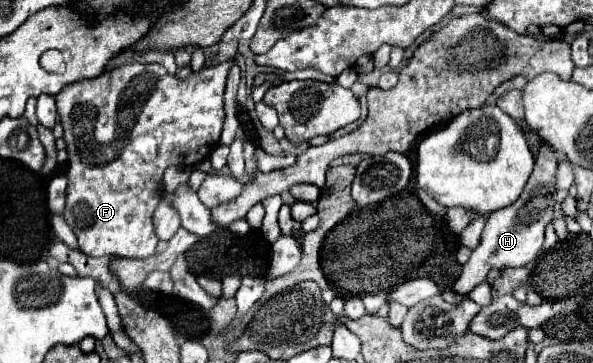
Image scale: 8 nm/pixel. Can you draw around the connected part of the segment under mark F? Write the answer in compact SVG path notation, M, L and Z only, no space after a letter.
M233 60L203 68L187 80L179 80L161 68L161 64L125 64L111 74L105 72L91 80L69 84L61 96L55 96L57 110L65 128L69 168L67 168L67 206L65 222L77 234L81 252L89 256L149 258L157 248L153 228L153 210L163 196L163 172L169 166L193 166L207 158L219 144L225 110L223 92Z

